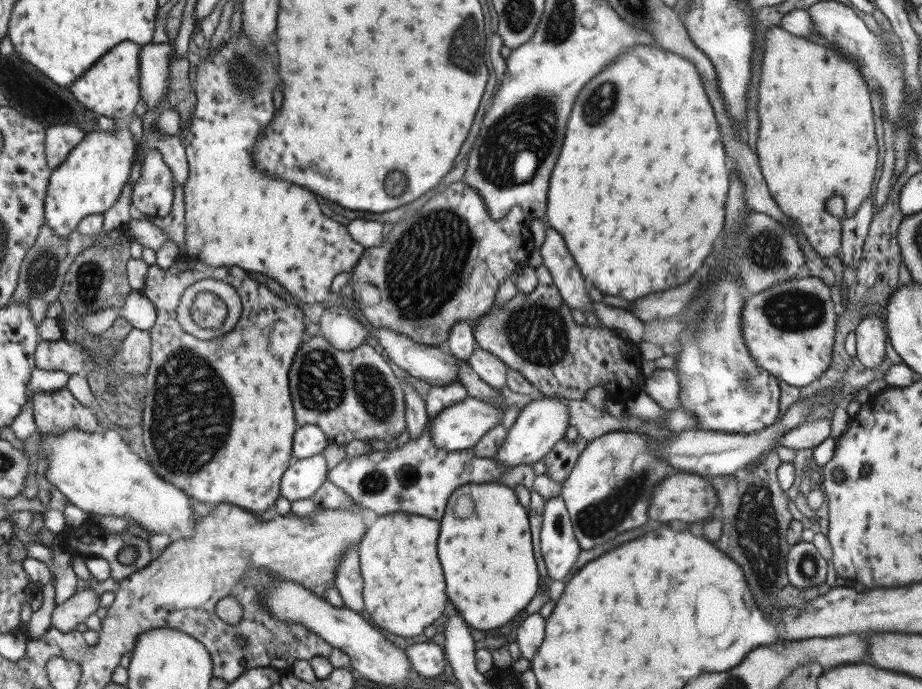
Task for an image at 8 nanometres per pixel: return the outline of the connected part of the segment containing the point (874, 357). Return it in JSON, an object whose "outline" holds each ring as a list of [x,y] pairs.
{"outline":[[[869,315],[857,323],[854,330],[856,357],[865,369],[881,364],[885,354],[885,329],[877,315]]]}

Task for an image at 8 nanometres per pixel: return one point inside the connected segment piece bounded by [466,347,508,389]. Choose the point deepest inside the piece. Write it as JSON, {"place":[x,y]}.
{"place":[490,369]}

